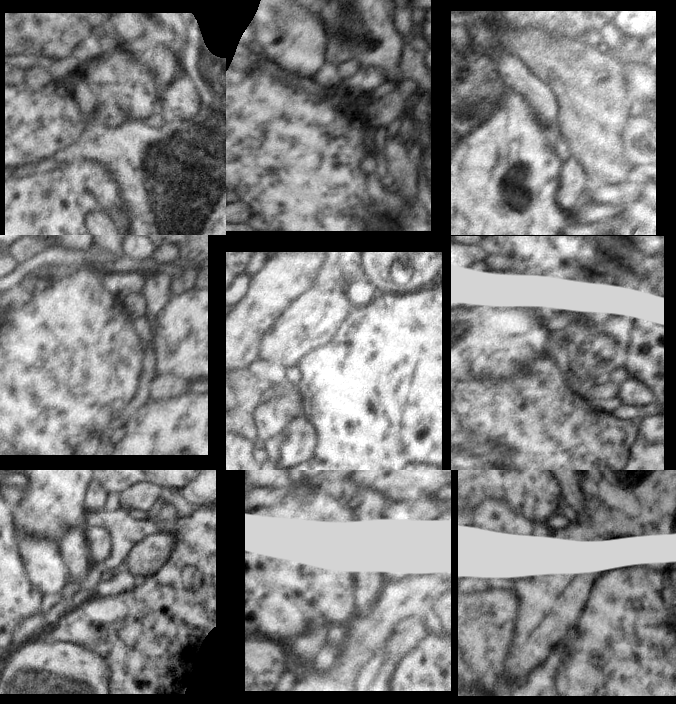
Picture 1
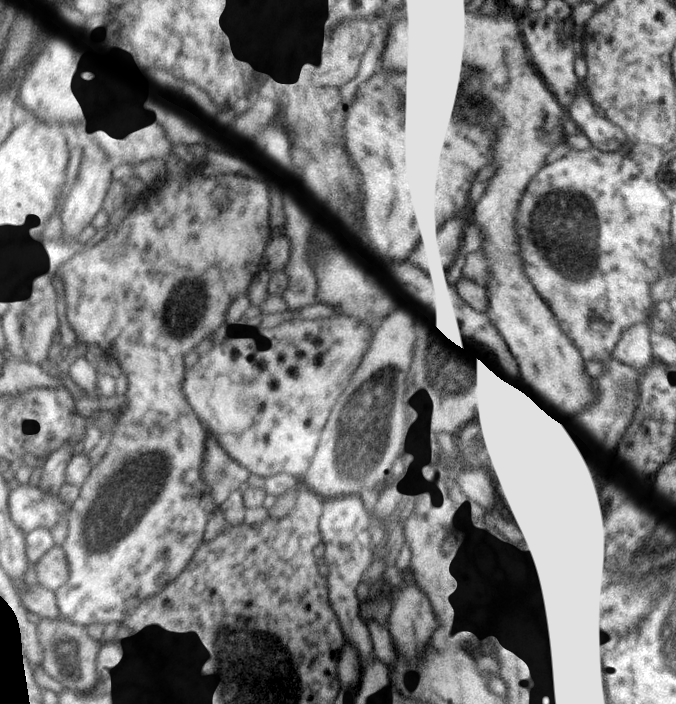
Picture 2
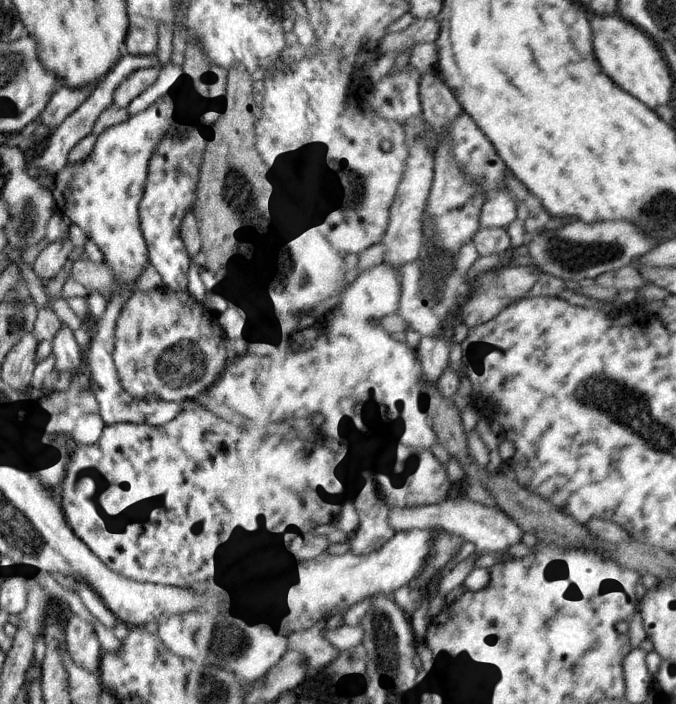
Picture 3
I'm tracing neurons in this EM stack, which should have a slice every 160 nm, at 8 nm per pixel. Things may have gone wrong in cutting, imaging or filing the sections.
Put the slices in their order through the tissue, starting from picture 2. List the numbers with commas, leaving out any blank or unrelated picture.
2, 1, 3

